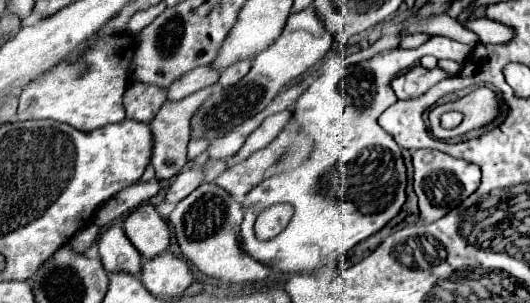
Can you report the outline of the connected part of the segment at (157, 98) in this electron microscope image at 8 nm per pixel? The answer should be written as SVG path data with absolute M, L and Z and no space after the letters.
M128 83L126 95L124 95L126 117L142 123L150 123L154 115L160 111L164 101L166 101L166 91L152 85Z

